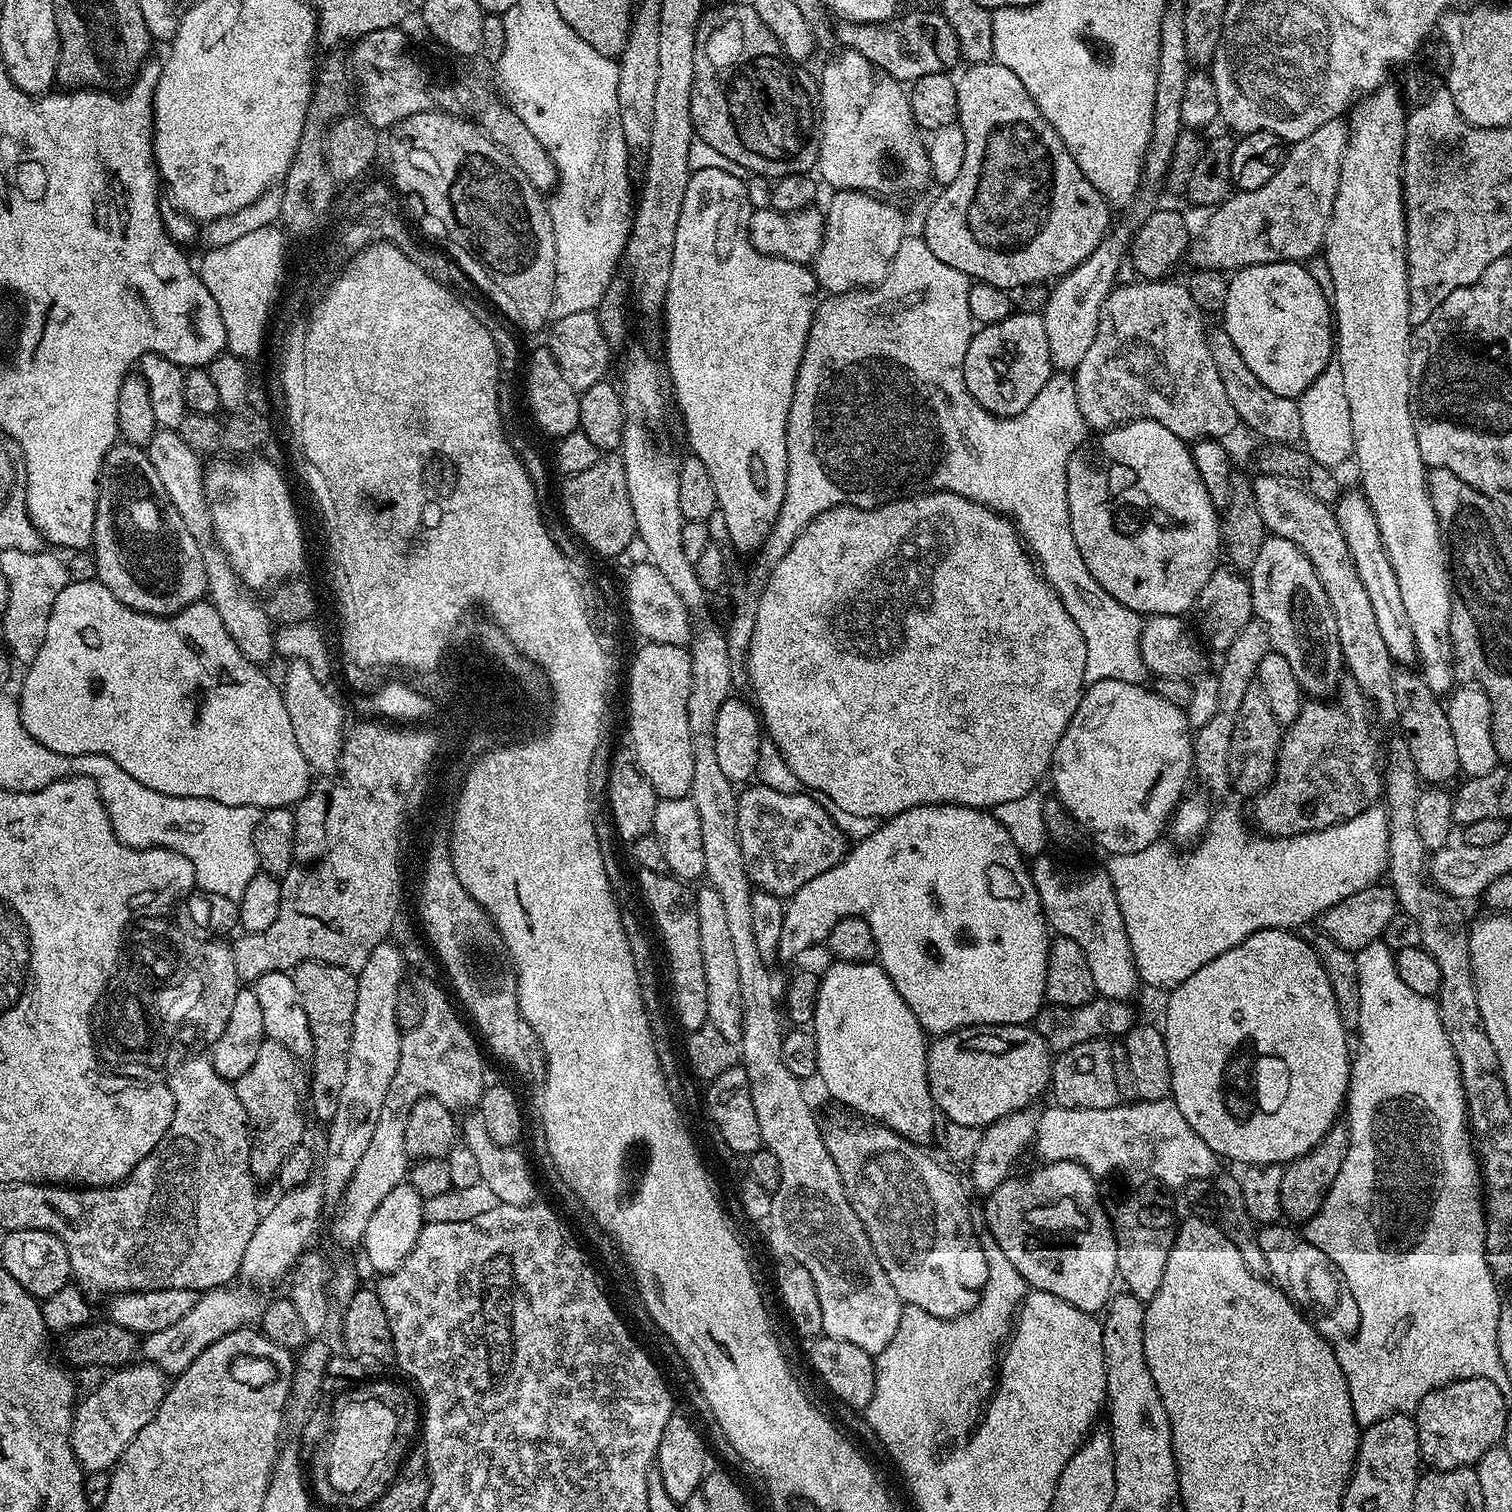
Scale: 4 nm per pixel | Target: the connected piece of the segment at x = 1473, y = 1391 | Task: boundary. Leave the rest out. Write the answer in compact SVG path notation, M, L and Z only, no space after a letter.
M1482 1378L1454 1380L1441 1388L1433 1388L1430 1394L1426 1394L1426 1398L1422 1398L1414 1413L1421 1461L1442 1472L1476 1465L1482 1454L1486 1454L1486 1450L1497 1447L1503 1441L1504 1427L1510 1415L1508 1403L1502 1390L1498 1390L1494 1382Z

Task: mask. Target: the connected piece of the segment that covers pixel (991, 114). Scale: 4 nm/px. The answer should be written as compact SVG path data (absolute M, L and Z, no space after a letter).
M995 62L968 64L965 69L965 72L956 80L958 90L956 115L962 134L966 134L966 159L962 162L962 171L959 172L958 178L954 178L954 182L943 185L939 189L940 197L929 206L928 213L924 216L922 239L926 242L926 246L930 246L934 258L938 258L938 262L946 262L946 266L954 266L954 270L966 274L973 281L981 284L998 286L1005 290L1013 290L1012 288L1023 290L1035 285L1039 281L1036 280L1039 276L1052 276L1051 278L1064 276L1070 270L1077 268L1083 260L1090 258L1090 254L1108 235L1110 205L1102 194L1098 194L1098 190L1094 190L1094 186L1090 186L1086 174L1082 174L1082 170L1078 170L1078 162L1074 162L1074 158L1068 147L1062 142L1062 138L1058 138L1058 134L1048 125L1044 115L1036 109L1034 98L1030 98L1026 86L1022 86L1022 78L1018 78L1018 74L1014 74L1014 70L1006 70L1006 66Z

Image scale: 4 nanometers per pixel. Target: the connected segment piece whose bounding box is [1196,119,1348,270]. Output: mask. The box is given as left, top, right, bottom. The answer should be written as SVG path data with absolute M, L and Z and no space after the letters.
M1343 119L1331 120L1310 138L1302 138L1287 149L1284 165L1258 190L1236 190L1223 204L1211 209L1208 221L1204 224L1204 233L1200 236L1200 245L1196 248L1196 260L1201 269L1239 270L1255 264L1273 264L1274 262L1307 262L1321 251L1324 235L1332 217L1334 198L1338 190L1340 163L1344 151L1348 148L1348 130Z

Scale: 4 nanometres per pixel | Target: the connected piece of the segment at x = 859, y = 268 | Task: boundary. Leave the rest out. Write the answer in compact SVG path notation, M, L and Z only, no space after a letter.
M836 190L831 193L832 201L826 207L824 217L824 237L814 261L816 282L825 293L839 294L871 288L881 284L898 254L898 246L904 241L904 216L895 208L895 203L872 195L871 192Z

